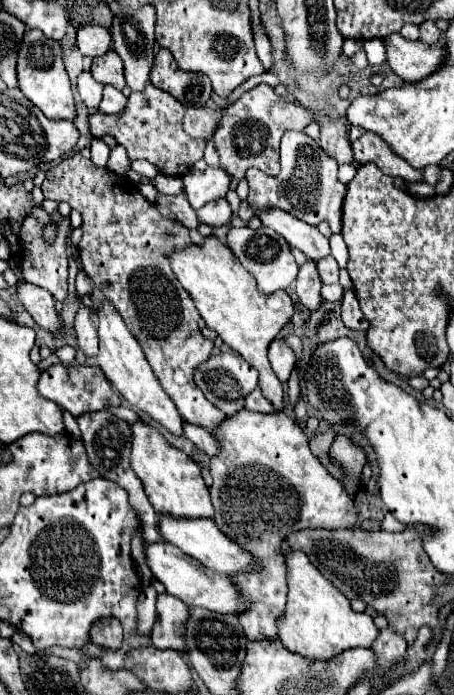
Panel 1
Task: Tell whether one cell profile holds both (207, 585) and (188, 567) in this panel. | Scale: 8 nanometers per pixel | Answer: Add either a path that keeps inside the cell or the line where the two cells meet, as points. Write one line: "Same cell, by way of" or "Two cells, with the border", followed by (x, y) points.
Same cell, by way of (195, 579)

